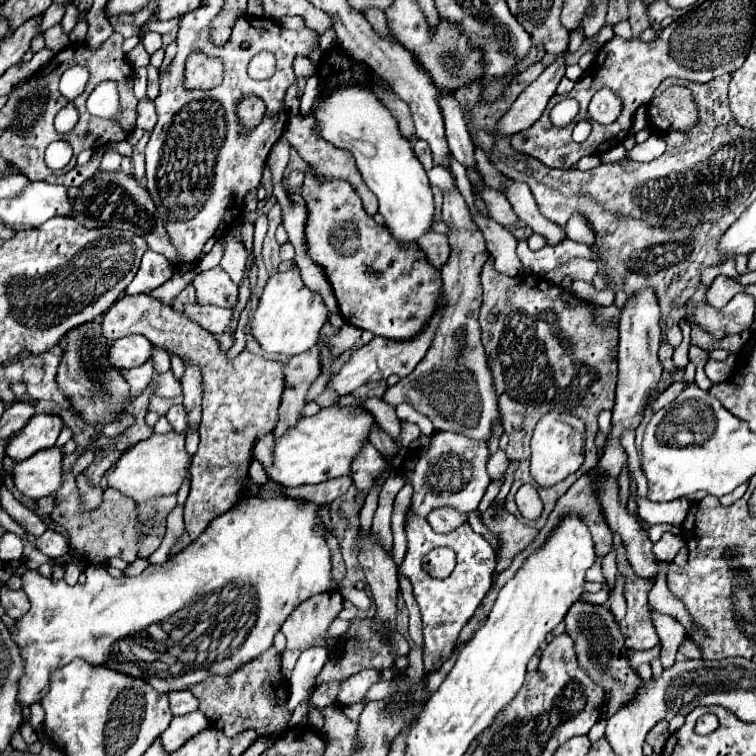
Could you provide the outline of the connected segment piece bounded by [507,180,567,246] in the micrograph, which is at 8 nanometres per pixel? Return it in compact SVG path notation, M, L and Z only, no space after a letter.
M511 180L509 182L509 188L507 188L507 200L511 202L515 214L537 234L545 236L547 238L547 244L549 246L555 246L559 242L565 240L565 230L559 228L557 224L553 224L551 220L547 220L537 204L535 204L535 198L529 190L529 186L525 182L517 182L517 180Z

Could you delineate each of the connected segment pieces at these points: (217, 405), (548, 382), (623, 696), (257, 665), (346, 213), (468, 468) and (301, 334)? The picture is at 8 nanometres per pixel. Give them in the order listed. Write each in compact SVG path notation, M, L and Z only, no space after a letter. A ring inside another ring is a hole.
M149 294L121 296L105 312L101 326L103 326L103 336L109 340L117 340L117 338L123 338L129 334L143 334L153 342L153 346L161 346L167 352L177 352L183 356L183 360L195 362L203 370L203 390L205 392L203 392L203 418L201 418L201 426L199 426L201 442L199 442L199 448L197 448L193 462L191 462L191 470L189 470L191 472L191 492L185 502L185 530L191 536L191 540L197 540L213 518L229 512L233 506L239 504L239 500L247 498L243 484L249 478L249 466L253 460L255 442L261 436L271 434L279 422L277 410L281 406L281 396L285 392L285 374L283 374L285 366L281 362L265 360L249 350L243 350L235 358L229 358L227 352L221 350L219 340L211 332L207 332L205 328L195 324L181 310L175 310L171 304L165 304L163 300L153 298Z
M489 258L483 266L481 272L481 286L483 286L483 306L481 306L481 314L479 314L479 322L481 322L481 332L483 332L483 342L485 342L485 352L489 354L489 368L493 372L493 384L495 384L495 392L499 398L499 416L503 422L505 432L509 434L509 444L505 448L509 460L519 460L519 468L515 470L515 482L511 486L511 492L507 496L507 508L511 510L513 516L517 516L521 522L543 528L547 522L547 516L551 514L551 510L555 508L555 502L569 490L569 486L583 474L587 474L597 462L597 450L595 450L595 434L599 430L597 426L597 416L601 410L611 410L613 402L615 402L615 384L617 384L617 362L611 358L611 350L617 346L617 338L619 332L617 328L599 328L593 324L591 320L591 304L581 300L579 296L575 296L571 292L571 298L565 298L563 290L559 286L549 284L543 276L539 274L519 274L519 276L505 276L501 272L497 272L493 268L493 260ZM549 412L567 412L573 414L577 418L581 418L585 422L587 428L587 440L585 440L585 462L583 466L569 476L567 480L559 482L553 488L539 488L531 474L529 474L529 460L531 460L531 450L529 450L529 442L531 442L531 434L535 424ZM523 484L533 484L539 492L539 498L543 502L543 516L537 520L525 520L521 516L521 512L517 510L515 504L515 492L523 486Z
M577 600L565 616L565 634L569 634L575 642L577 662L579 662L581 670L585 670L587 676L607 692L603 716L609 718L619 708L623 708L623 704L633 702L635 694L643 686L643 680L637 674L637 670L629 664L625 634L621 632L621 626L615 620L609 606L605 606L605 604L597 606L597 604L589 604L585 600Z
M275 648L257 658L257 662L249 662L249 666L237 670L233 678L207 678L189 690L199 698L199 710L213 718L217 730L225 736L235 736L247 728L255 728L259 736L267 736L287 728L291 716L285 712L287 680L281 674L281 654Z
M309 172L301 194L309 210L305 228L307 252L325 270L345 322L393 340L405 340L419 334L441 294L439 270L427 262L423 250L419 250L419 246L401 250L401 246L389 238L385 226L375 224L363 210L361 198L349 182L319 182ZM367 266L379 276L367 276Z
M437 432L431 448L427 454L415 458L413 470L411 460L405 462L403 470L409 482L413 482L413 510L423 518L439 506L453 506L459 512L473 512L477 510L491 478L487 474L487 460L489 460L489 446L485 440L471 440L463 434L455 432Z
M287 270L269 278L259 308L255 310L255 316L251 320L251 334L259 340L265 352L297 356L317 344L327 318L329 308L325 306L321 294L307 288L301 282L301 274L297 270Z

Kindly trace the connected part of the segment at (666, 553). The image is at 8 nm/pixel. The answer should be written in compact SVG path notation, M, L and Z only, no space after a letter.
M663 534L659 542L653 544L653 554L659 558L659 560L665 560L665 562L673 562L675 554L685 546L683 538L681 536L675 536L675 534Z

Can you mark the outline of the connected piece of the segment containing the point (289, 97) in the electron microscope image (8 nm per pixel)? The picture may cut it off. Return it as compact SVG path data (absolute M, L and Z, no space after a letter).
M293 82L293 84L289 86L287 94L285 94L285 110L287 110L291 116L297 116L297 112L299 112L299 100L297 100L297 92L299 92L297 82Z

